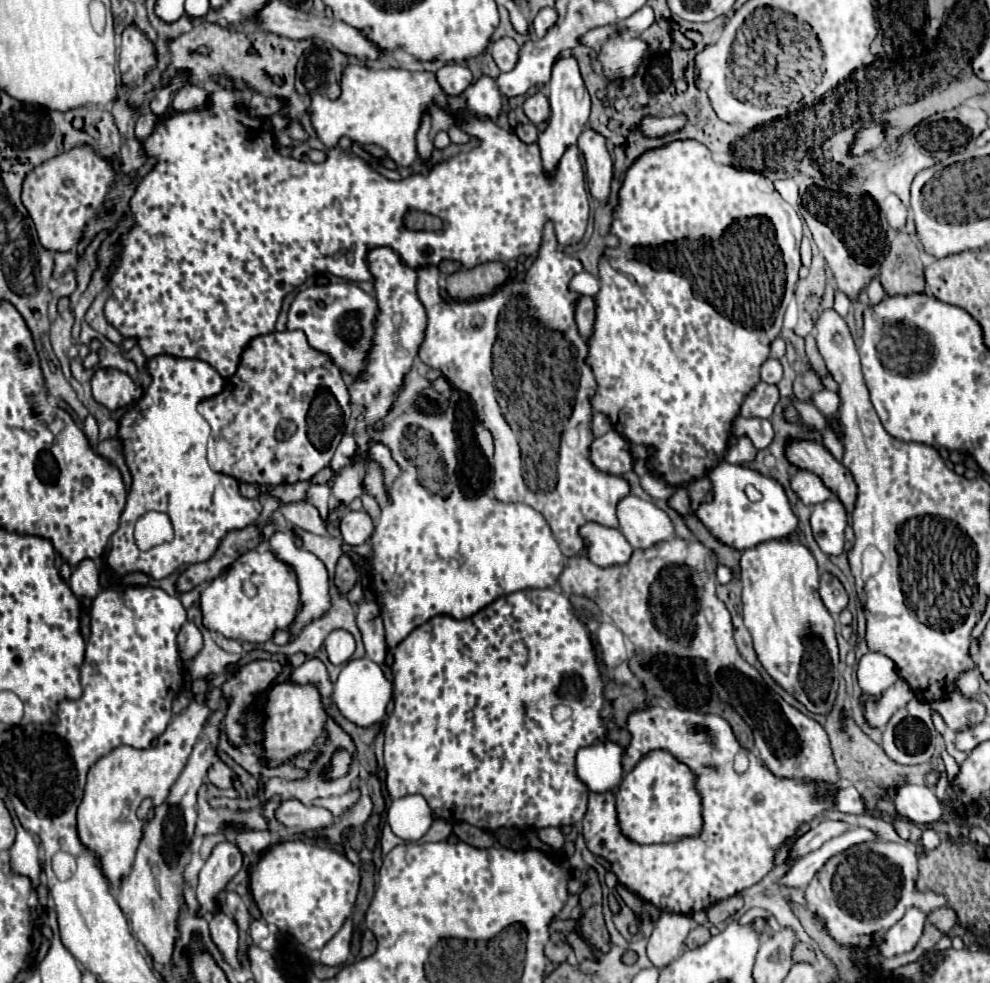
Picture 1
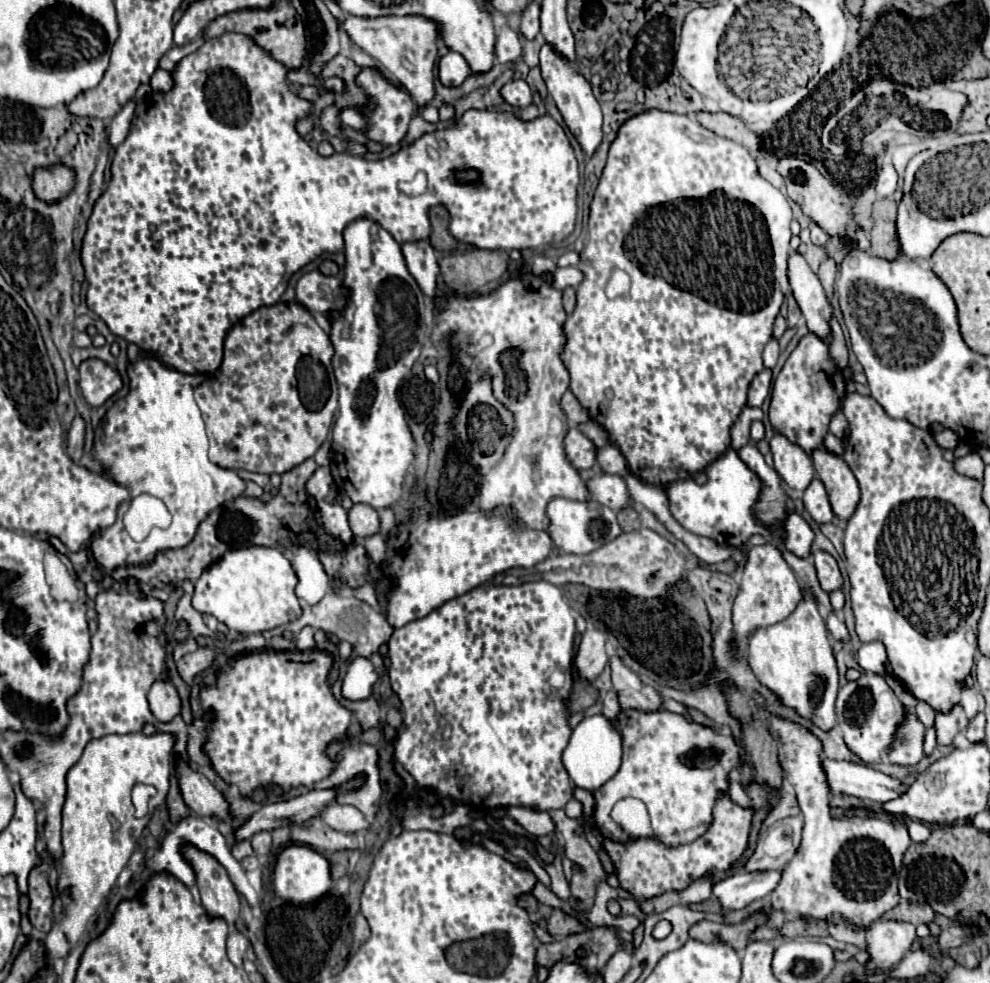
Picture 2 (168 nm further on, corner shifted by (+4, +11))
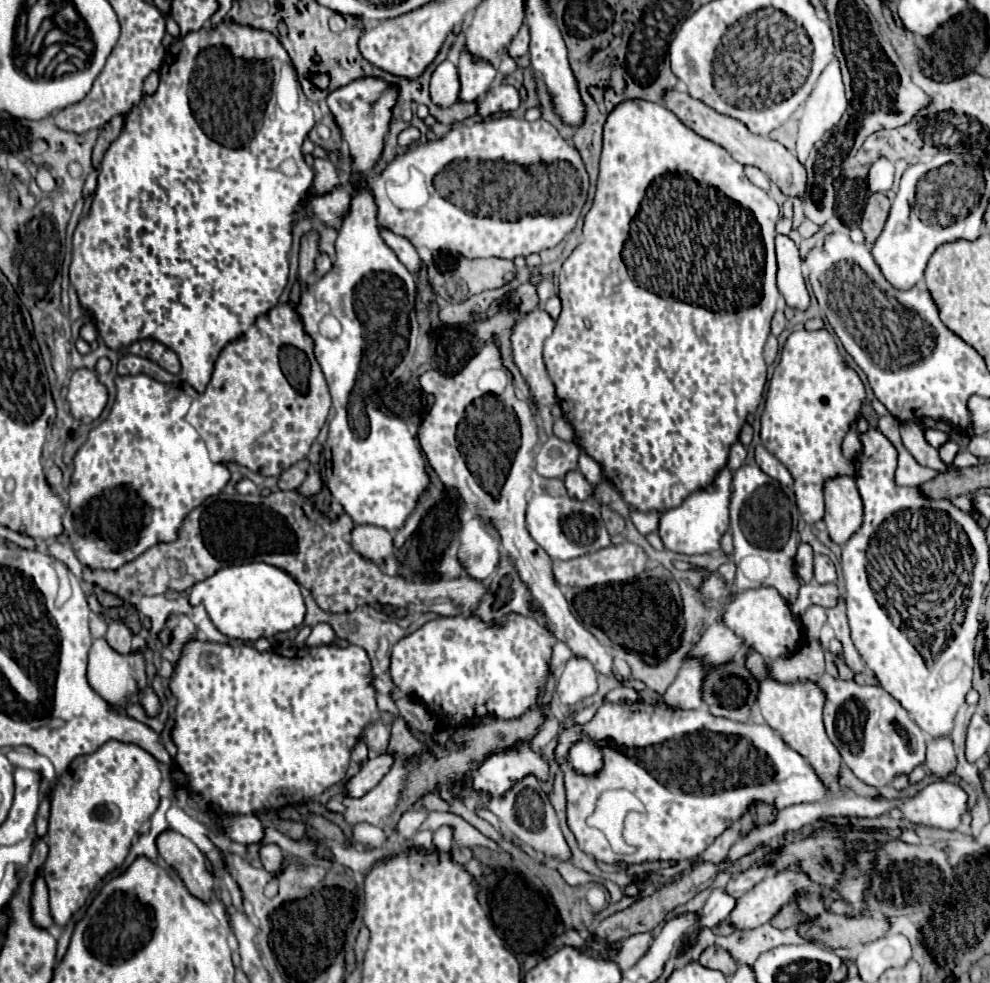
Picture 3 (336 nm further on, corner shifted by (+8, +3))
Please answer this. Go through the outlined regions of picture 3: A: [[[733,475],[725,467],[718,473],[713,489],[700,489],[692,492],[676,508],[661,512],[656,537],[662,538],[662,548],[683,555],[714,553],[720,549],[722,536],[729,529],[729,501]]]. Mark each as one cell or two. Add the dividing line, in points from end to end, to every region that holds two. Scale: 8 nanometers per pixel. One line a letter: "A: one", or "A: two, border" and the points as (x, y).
A: one

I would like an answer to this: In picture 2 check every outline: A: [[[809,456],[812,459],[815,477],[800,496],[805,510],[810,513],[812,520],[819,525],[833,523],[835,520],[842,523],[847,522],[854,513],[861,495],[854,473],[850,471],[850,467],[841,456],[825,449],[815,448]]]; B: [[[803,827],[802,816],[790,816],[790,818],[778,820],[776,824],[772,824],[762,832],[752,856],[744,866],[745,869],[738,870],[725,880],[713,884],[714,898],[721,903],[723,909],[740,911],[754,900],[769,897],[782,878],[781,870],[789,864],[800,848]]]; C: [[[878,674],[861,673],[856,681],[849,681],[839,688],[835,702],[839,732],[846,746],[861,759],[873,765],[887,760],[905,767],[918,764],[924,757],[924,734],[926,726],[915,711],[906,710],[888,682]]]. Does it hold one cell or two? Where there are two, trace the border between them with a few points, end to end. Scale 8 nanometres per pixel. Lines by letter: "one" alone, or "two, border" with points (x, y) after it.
A: two, border (815, 477), (823, 484), (836, 519)
B: two, border (744, 869), (747, 871), (767, 869), (780, 871)
C: two, border (906, 710), (895, 729), (885, 755), (886, 759)

